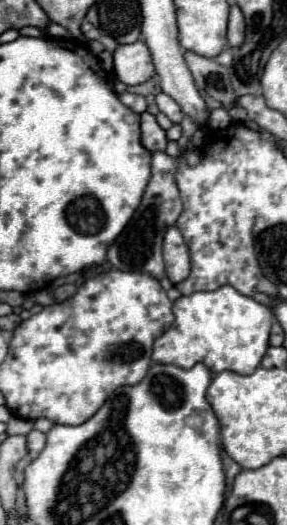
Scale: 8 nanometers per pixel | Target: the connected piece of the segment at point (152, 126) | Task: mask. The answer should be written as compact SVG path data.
M144 112L144 114L142 114L142 144L144 144L150 152L164 150L166 144L168 144L166 130L160 128L160 124L156 122L156 118L154 118L150 112Z

